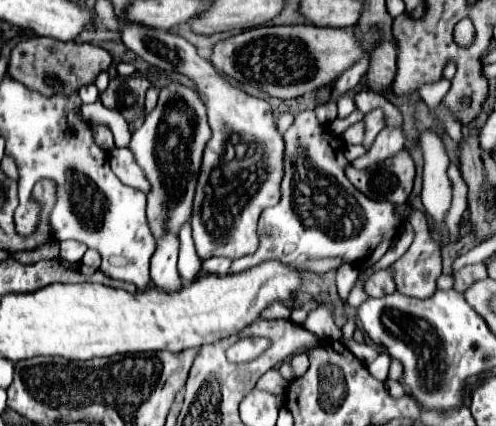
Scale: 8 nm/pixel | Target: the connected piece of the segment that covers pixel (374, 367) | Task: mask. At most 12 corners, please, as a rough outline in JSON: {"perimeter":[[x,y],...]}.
{"perimeter":[[380,352],[368,370],[378,380],[386,380],[390,356]]}

